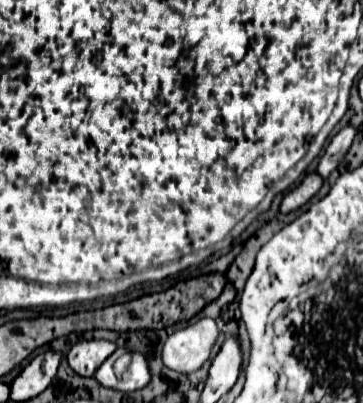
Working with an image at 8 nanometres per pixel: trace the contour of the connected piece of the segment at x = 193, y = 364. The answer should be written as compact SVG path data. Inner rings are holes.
M199 318L195 324L173 332L163 346L163 364L183 374L199 370L209 360L217 334L213 318Z

